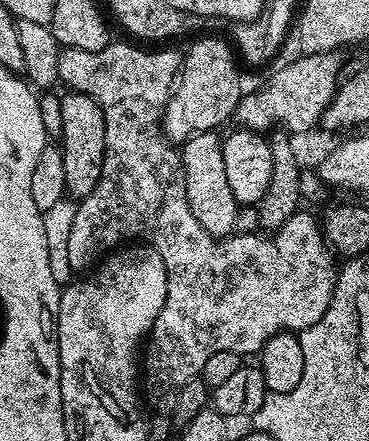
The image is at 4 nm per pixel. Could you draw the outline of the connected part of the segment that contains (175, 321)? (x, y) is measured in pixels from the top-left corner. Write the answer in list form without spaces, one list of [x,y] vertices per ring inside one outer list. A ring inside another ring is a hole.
[[[111,40],[110,44],[104,46],[100,51],[62,49],[58,55],[60,59],[60,67],[58,68],[59,82],[63,86],[66,84],[66,87],[69,87],[71,90],[87,93],[89,97],[94,97],[100,107],[100,111],[104,111],[104,167],[100,171],[100,183],[96,183],[92,195],[83,197],[77,202],[76,219],[72,219],[72,232],[68,235],[68,261],[71,270],[78,271],[78,269],[86,268],[86,270],[89,270],[95,263],[103,260],[104,252],[102,253],[102,249],[110,251],[115,247],[121,246],[123,243],[134,243],[137,241],[149,245],[151,249],[158,252],[160,259],[164,259],[166,278],[168,279],[168,295],[164,299],[164,307],[160,307],[160,315],[156,319],[156,323],[150,328],[150,336],[144,342],[144,377],[146,373],[144,401],[147,406],[150,404],[156,412],[166,415],[174,407],[180,389],[189,380],[192,380],[193,377],[201,374],[204,363],[216,351],[232,351],[239,355],[247,355],[246,353],[258,355],[261,354],[264,343],[268,343],[268,339],[272,339],[272,335],[287,331],[301,331],[312,327],[316,323],[320,323],[324,311],[328,311],[328,307],[334,298],[334,288],[338,282],[339,266],[337,264],[334,265],[336,254],[328,244],[328,238],[320,224],[319,218],[317,216],[313,217],[312,214],[305,213],[305,211],[294,213],[282,227],[271,232],[269,235],[259,231],[257,233],[234,233],[229,237],[214,237],[208,231],[204,231],[204,227],[200,227],[200,222],[196,219],[196,215],[192,215],[192,207],[188,207],[188,195],[184,187],[184,167],[182,166],[181,152],[171,142],[166,140],[162,131],[162,116],[166,110],[167,103],[170,101],[170,95],[176,88],[176,82],[182,68],[183,54],[181,52],[177,53],[174,49],[162,49],[166,47],[143,47],[141,44],[131,43],[129,40],[126,41]]]

